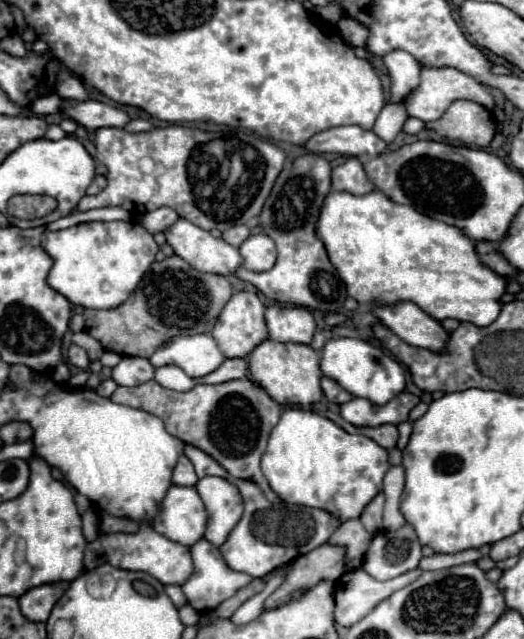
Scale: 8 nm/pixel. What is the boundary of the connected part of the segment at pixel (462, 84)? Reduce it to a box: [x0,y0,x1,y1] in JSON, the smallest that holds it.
[405,68,495,122]

